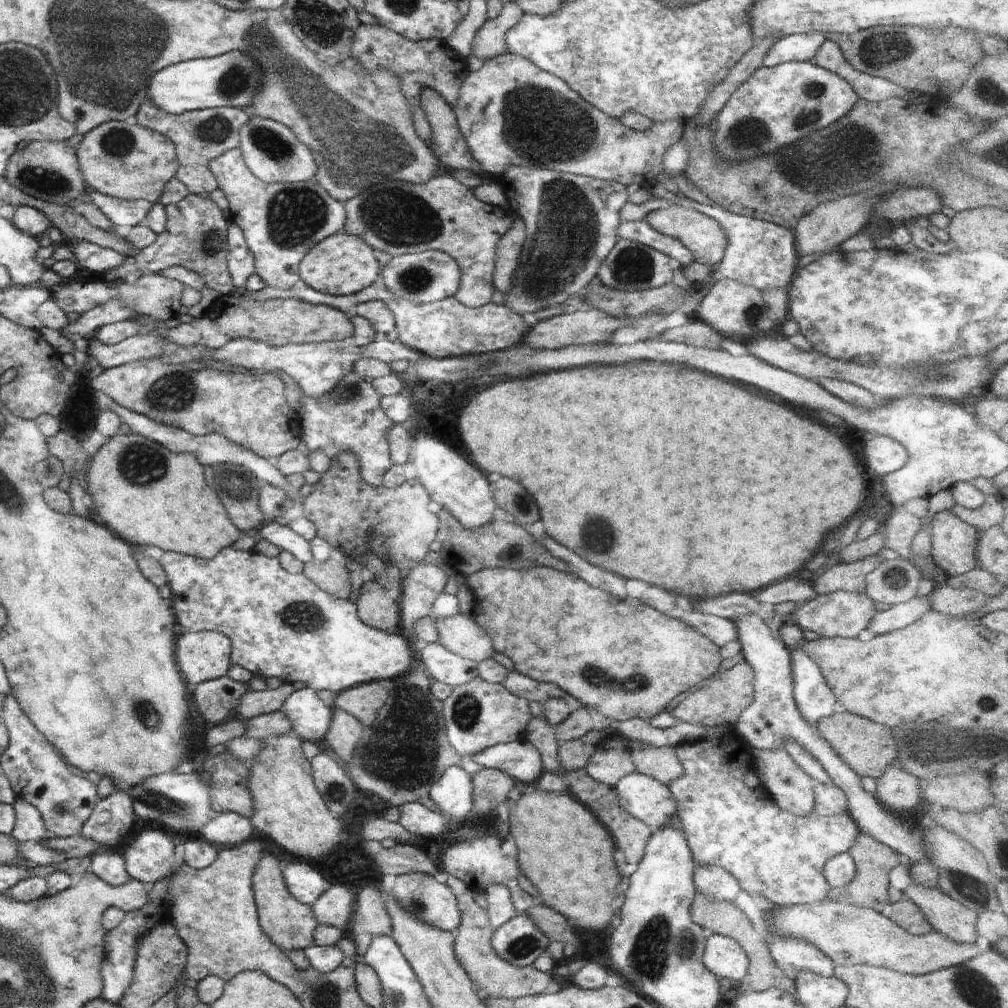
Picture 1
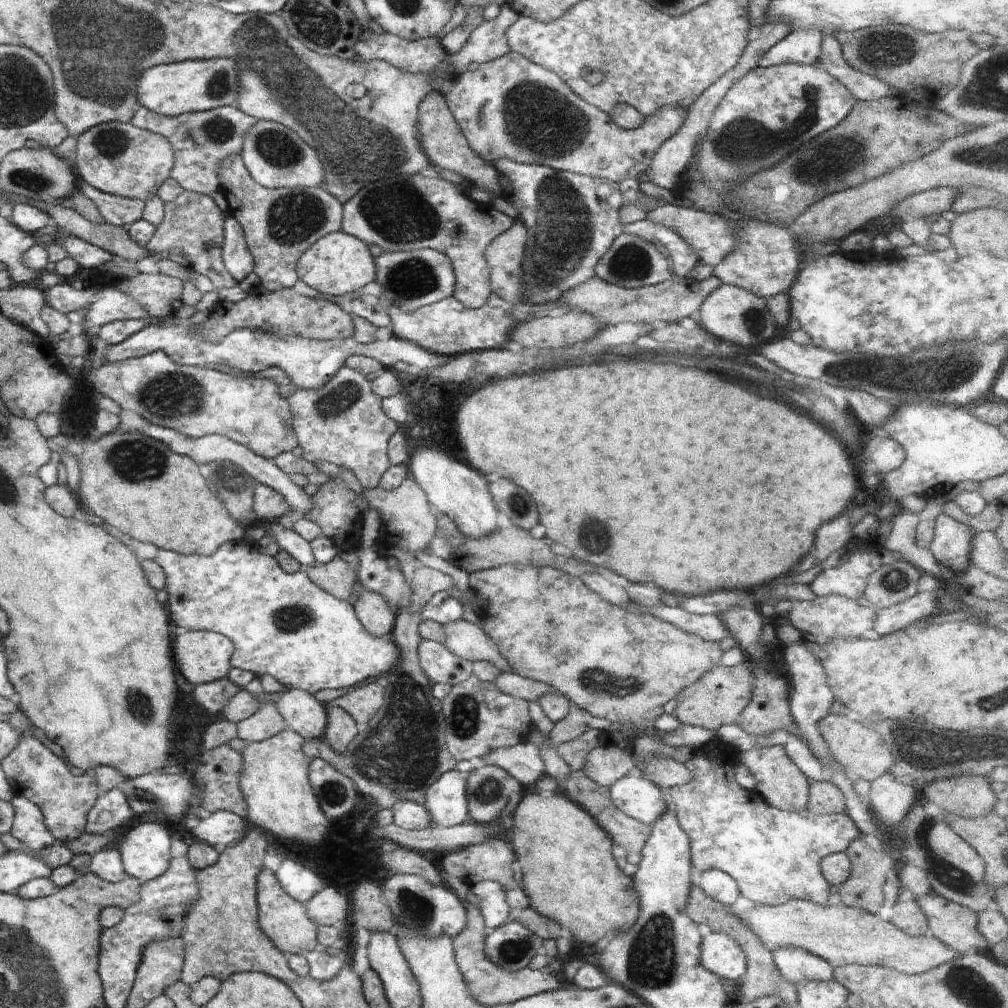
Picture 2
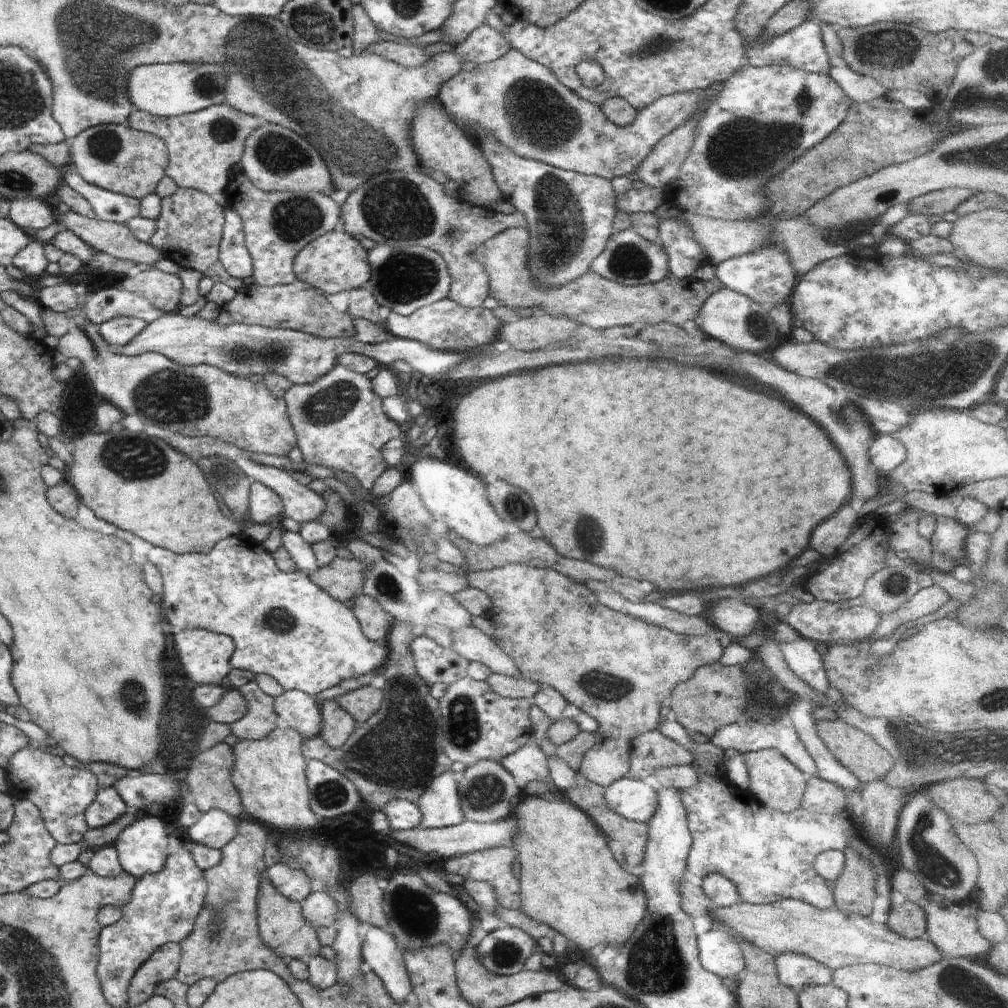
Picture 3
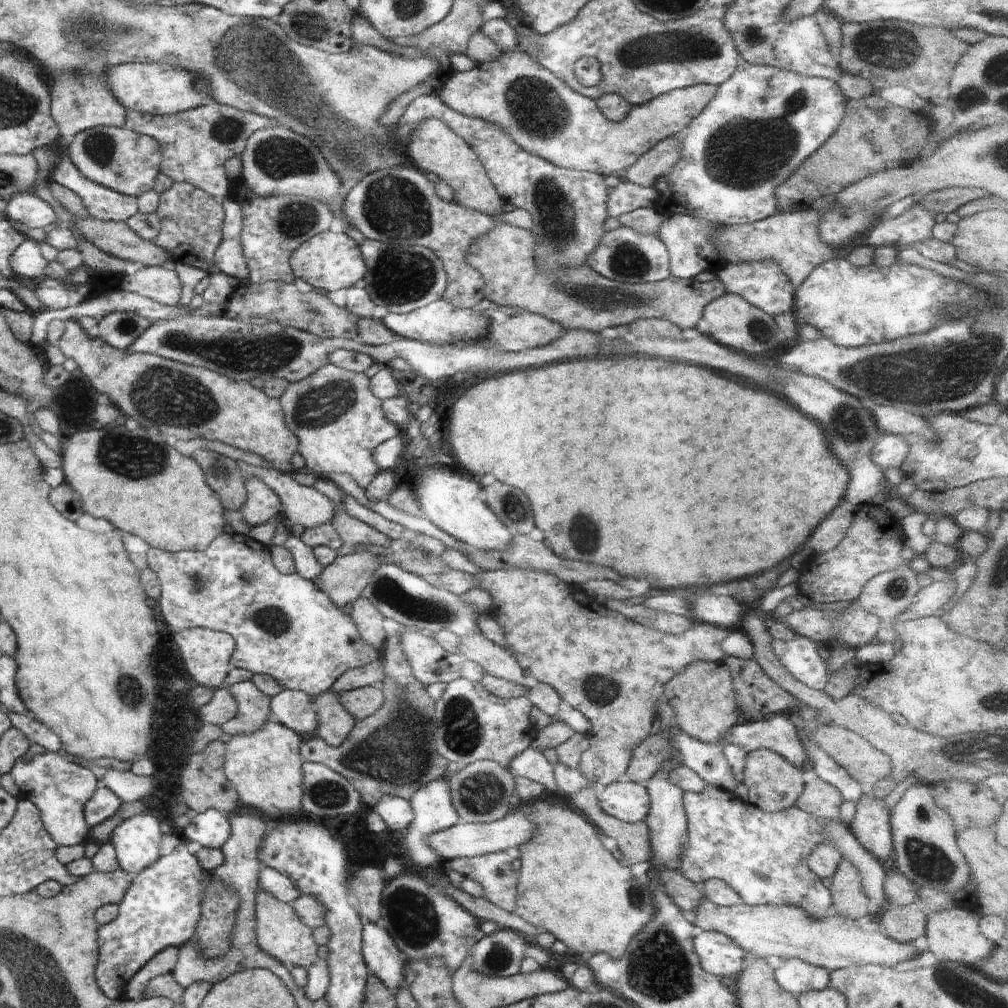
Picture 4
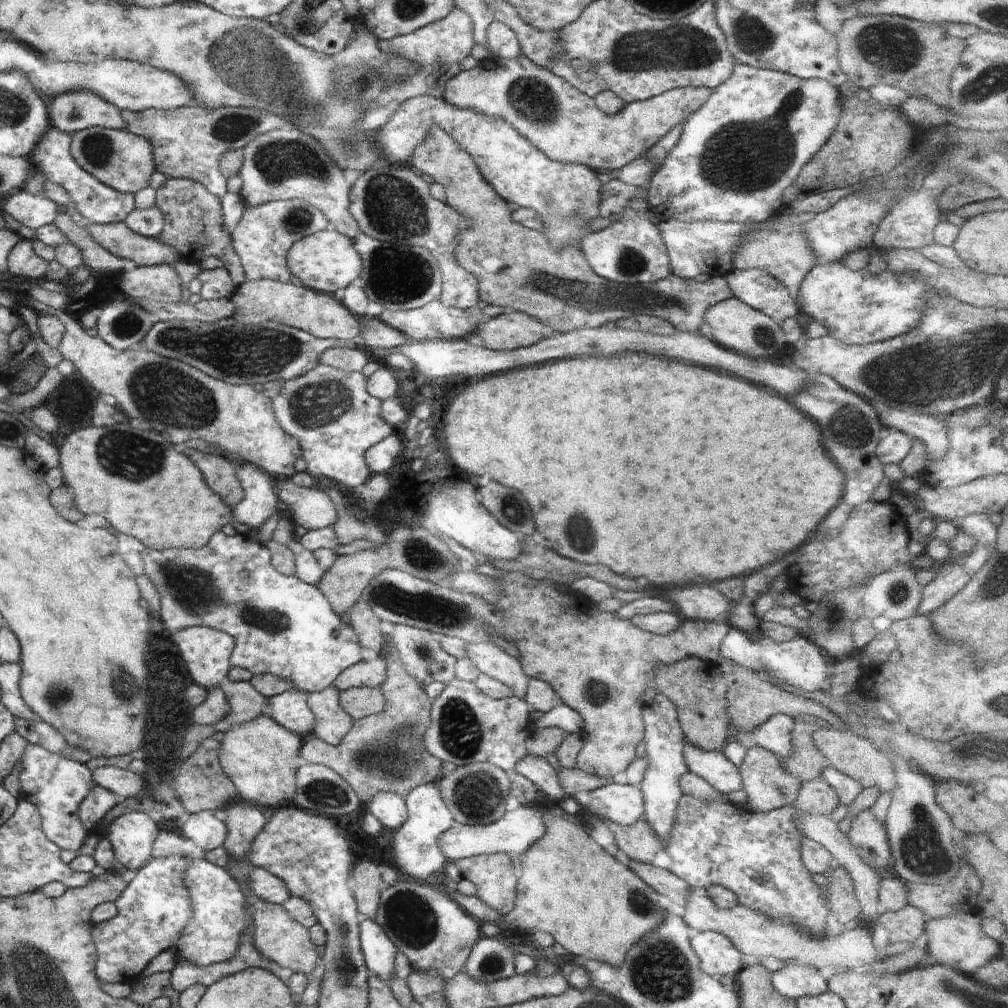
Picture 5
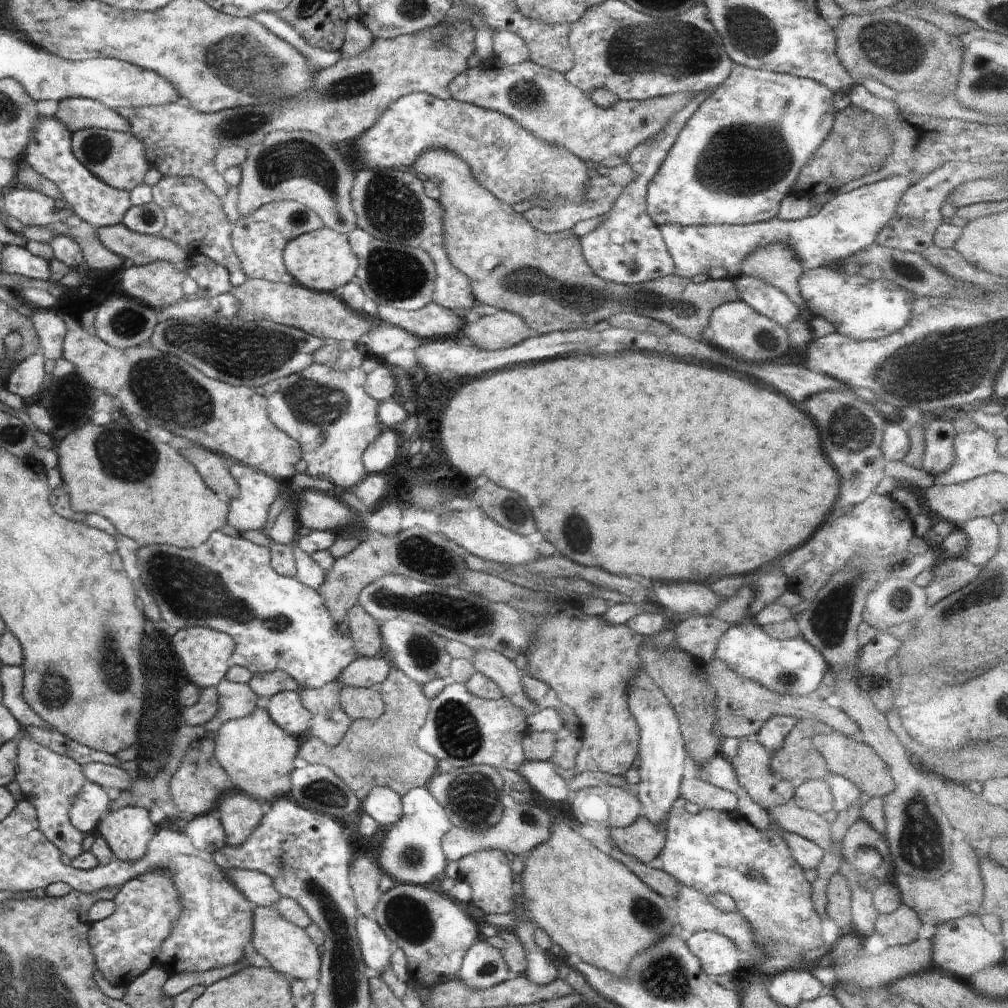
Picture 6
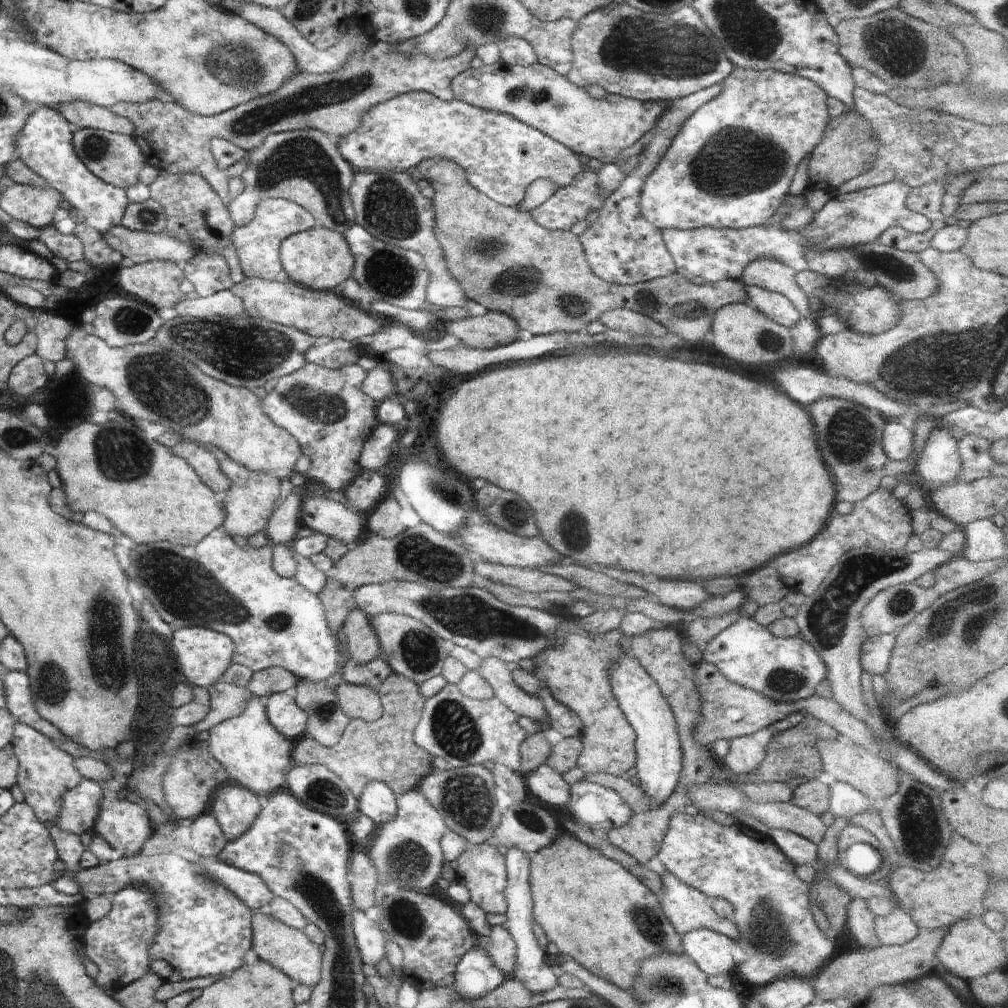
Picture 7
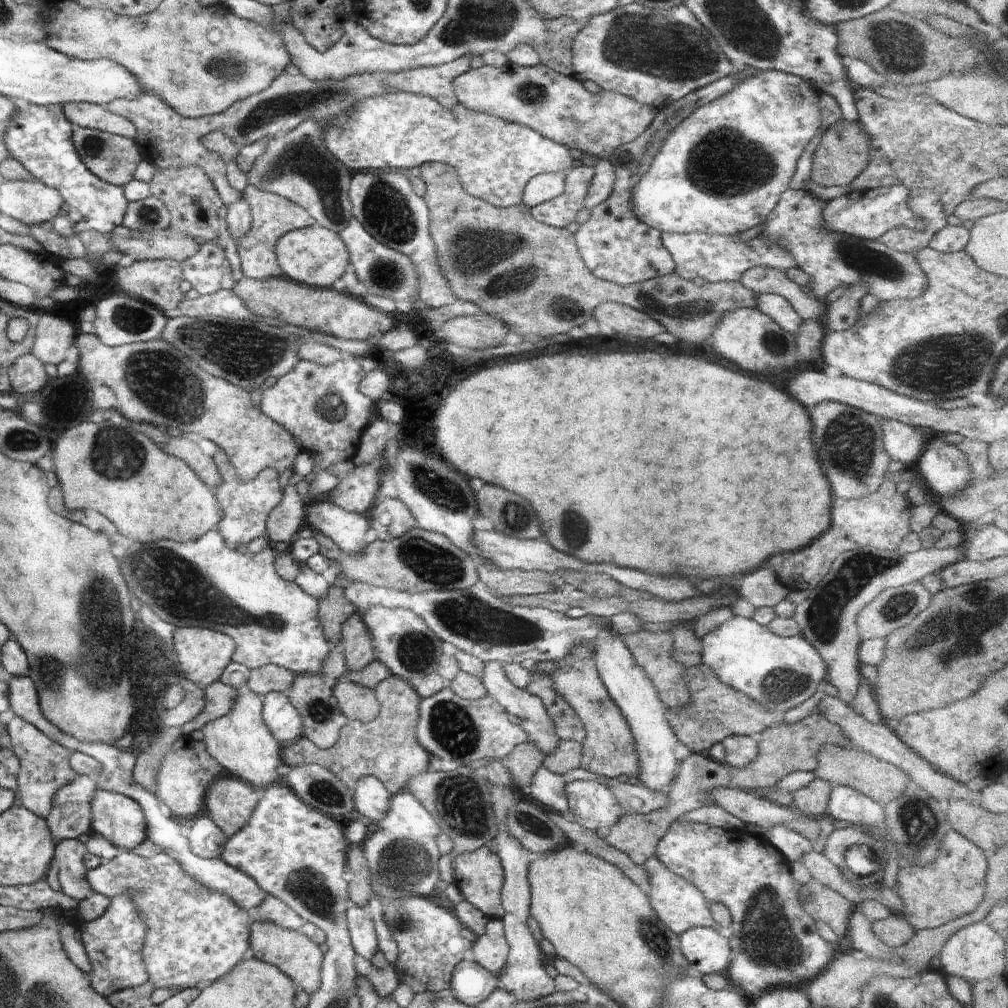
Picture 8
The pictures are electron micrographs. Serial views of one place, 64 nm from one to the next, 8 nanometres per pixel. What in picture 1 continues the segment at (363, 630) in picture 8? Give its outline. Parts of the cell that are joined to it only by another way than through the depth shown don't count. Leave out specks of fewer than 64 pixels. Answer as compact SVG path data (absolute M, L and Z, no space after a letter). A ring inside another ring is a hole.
M376 580L360 582L359 585L360 594L356 604L360 620L378 630L396 631L400 621L399 601Z

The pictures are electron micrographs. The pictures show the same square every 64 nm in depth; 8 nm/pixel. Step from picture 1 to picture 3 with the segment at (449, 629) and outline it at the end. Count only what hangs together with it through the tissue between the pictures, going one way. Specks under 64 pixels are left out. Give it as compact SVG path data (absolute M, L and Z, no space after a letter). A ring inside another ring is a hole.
M472 625L453 632L452 649L468 662L475 661L485 665L492 673L522 678L512 658L502 652L496 640Z

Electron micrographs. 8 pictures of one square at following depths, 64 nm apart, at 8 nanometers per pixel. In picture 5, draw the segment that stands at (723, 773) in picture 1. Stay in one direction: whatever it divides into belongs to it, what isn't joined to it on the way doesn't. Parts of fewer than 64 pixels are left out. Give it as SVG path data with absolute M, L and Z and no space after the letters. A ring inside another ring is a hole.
M683 794L678 800L678 816L676 824L670 832L665 854L669 857L667 868L678 878L690 884L690 888L704 890L718 884L736 894L738 903L745 908L762 912L770 920L788 920L796 924L800 930L816 932L818 936L824 932L828 914L828 890L818 886L812 873L802 864L800 856L800 840L806 838L798 828L800 816L796 808L788 805L768 812L752 812L744 806L731 805L730 802L702 802L692 796Z

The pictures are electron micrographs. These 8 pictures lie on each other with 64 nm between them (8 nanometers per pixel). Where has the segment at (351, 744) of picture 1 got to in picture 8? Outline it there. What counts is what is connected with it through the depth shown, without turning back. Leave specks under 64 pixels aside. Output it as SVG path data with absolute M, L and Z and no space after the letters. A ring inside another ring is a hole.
M331 648L320 674L318 676L295 675L292 688L287 693L288 700L292 702L292 706L295 706L296 712L302 718L302 736L322 749L328 750L338 742L342 726L349 721L340 710L333 693L337 680L344 677L345 670L346 658L342 656L340 648Z

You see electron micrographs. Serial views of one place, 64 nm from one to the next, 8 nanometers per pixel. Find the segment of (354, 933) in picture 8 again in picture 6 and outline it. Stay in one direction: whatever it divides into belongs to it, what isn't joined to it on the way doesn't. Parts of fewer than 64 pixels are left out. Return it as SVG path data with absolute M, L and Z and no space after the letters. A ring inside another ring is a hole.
M358 915L356 917L356 936L362 960L369 973L380 974L384 972L384 968L391 966L392 942L375 920Z

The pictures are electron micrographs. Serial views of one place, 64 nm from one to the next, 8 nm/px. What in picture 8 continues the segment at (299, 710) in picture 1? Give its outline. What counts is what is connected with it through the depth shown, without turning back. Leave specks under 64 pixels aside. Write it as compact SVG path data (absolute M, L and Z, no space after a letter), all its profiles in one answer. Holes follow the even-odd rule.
M269 692L265 694L262 706L264 722L278 742L287 746L302 736L302 718L288 700L287 694Z

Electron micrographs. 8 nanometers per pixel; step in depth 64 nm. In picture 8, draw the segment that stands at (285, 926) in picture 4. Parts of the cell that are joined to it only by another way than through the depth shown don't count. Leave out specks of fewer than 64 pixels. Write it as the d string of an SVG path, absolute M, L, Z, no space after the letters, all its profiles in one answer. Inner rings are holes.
M256 919L251 924L250 948L254 952L254 959L279 968L306 994L312 995L314 992L318 992L321 984L320 970L324 955L318 945L306 935L299 931L280 928L276 924L272 924L272 922L260 922L260 920Z

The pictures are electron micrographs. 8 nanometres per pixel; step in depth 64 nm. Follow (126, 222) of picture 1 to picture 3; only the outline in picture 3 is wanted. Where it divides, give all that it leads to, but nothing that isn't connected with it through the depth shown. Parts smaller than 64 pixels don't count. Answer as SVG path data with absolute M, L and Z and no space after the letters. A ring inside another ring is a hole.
M71 162L60 170L61 182L88 202L96 218L125 224L141 213L140 200L95 186L80 177Z

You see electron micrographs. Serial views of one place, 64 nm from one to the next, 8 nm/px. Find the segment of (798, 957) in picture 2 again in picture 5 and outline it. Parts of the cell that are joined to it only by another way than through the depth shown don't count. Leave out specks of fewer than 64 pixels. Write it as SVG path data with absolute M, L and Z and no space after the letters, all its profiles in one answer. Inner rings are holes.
M788 961L786 965L771 973L772 986L788 1000L798 1000L806 996L816 996L828 992L827 980L816 968Z

